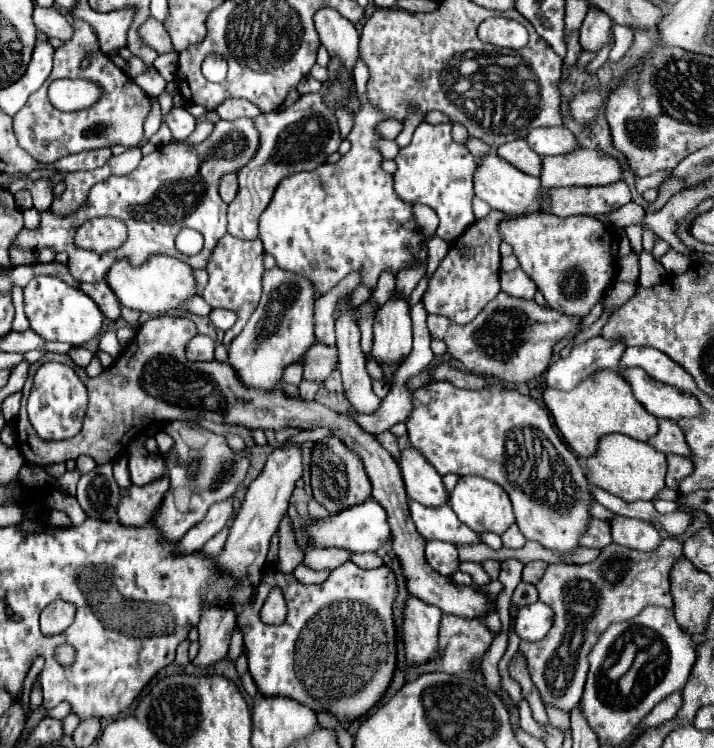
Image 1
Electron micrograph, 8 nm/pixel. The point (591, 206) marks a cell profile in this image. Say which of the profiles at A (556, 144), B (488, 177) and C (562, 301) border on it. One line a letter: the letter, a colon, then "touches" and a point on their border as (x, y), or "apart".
A: apart
B: touches (548, 196)
C: touches (569, 215)

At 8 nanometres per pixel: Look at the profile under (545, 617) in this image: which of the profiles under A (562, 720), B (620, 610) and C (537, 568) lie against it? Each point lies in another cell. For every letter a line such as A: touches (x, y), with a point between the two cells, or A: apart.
A: apart
B: touches (549, 628)
C: apart

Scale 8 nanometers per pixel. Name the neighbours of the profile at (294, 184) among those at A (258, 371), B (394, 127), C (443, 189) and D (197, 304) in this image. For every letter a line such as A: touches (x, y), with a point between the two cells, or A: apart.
A: touches (301, 275)
B: touches (376, 130)
C: touches (397, 194)
D: apart

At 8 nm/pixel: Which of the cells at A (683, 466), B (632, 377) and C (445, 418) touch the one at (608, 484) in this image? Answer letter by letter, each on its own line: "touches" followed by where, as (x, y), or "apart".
A: touches (666, 470)
B: apart
C: touches (585, 472)

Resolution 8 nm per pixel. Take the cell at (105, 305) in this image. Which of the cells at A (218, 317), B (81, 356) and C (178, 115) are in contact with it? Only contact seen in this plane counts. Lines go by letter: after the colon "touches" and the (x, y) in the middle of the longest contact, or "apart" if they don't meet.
A: apart
B: apart
C: apart

